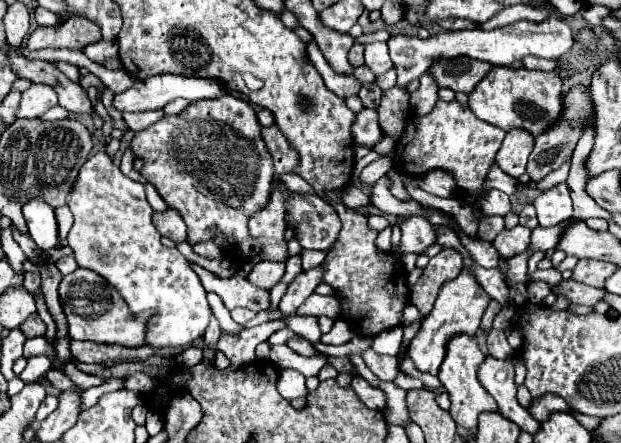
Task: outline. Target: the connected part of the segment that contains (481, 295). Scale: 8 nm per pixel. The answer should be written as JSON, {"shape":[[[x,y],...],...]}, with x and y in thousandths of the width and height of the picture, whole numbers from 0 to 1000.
{"shape":[[[747,605],[744,619],[738,623],[738,632],[718,637],[705,664],[705,677],[699,686],[699,700],[692,704],[692,713],[680,727],[676,749],[667,758],[667,767],[660,772],[657,795],[667,799],[667,817],[680,822],[680,840],[689,844],[705,844],[705,831],[718,804],[718,777],[725,772],[725,763],[738,758],[738,754],[750,754],[750,758],[763,758],[770,749],[773,736],[773,718],[783,700],[789,682],[789,668],[776,655],[776,646],[767,637],[763,619]]]}

